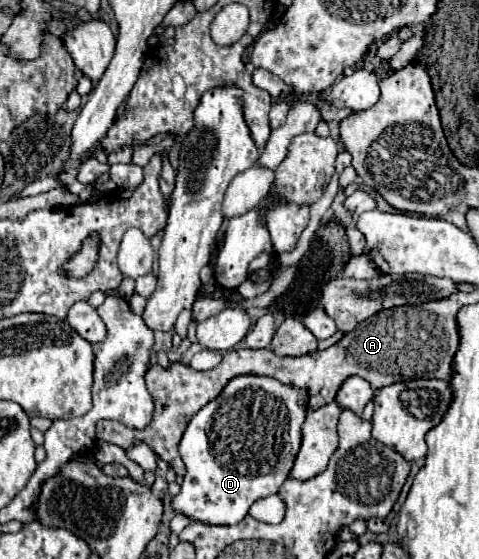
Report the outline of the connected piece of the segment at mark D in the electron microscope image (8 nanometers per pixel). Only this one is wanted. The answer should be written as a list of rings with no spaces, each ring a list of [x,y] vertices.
[[[241,375],[231,379],[223,393],[209,401],[189,421],[179,441],[179,453],[187,473],[183,477],[179,495],[171,497],[171,507],[177,513],[183,513],[185,517],[205,525],[237,525],[257,499],[275,495],[281,483],[289,477],[301,447],[301,423],[305,421],[305,415],[305,393],[297,391],[297,387],[255,375]]]

